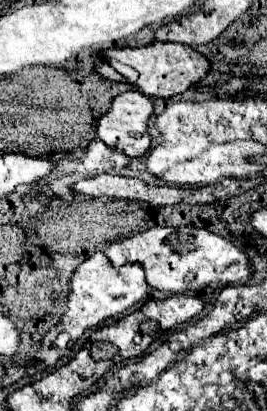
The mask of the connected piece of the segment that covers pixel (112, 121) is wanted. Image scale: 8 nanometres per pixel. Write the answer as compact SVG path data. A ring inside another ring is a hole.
M128 90L120 96L116 96L112 102L110 102L110 108L106 114L100 116L98 120L98 128L96 128L96 134L98 138L108 144L110 150L120 150L122 154L130 156L130 158L138 158L138 156L144 156L146 154L146 148L150 146L150 136L146 132L146 126L148 126L148 120L152 116L152 102L150 98L146 98L142 92L134 92L134 90Z

